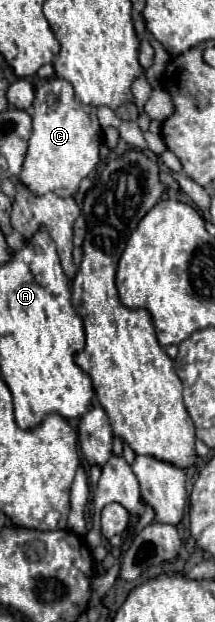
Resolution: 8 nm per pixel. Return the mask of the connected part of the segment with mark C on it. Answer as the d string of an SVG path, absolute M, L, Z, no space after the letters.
M62 78L46 80L36 90L34 116L32 116L32 136L28 140L26 160L20 172L20 182L24 182L32 194L54 192L58 196L74 196L78 184L96 168L100 150L100 124L96 116L96 106L86 106L76 102L70 82Z

